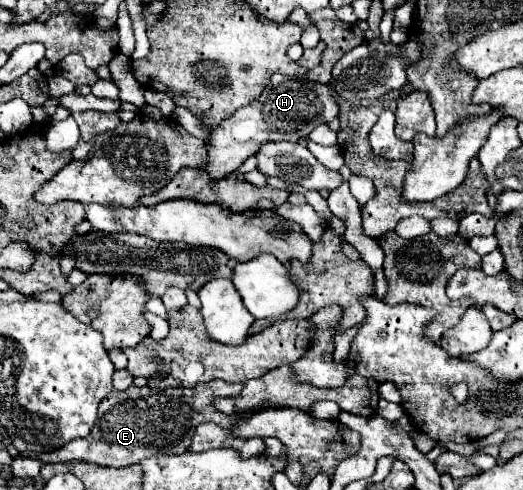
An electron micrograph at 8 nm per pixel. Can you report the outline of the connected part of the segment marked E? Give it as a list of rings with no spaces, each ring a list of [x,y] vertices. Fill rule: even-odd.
[[[223,380],[203,382],[195,388],[165,388],[153,390],[149,386],[129,386],[123,392],[113,390],[101,404],[97,422],[87,438],[77,438],[67,446],[49,454],[21,454],[41,462],[93,462],[101,466],[131,466],[143,458],[159,454],[183,454],[191,446],[193,432],[201,422],[215,422],[223,428],[231,428],[231,418],[249,418],[249,414],[219,414],[211,406],[215,398],[229,398],[239,394],[239,384]]]

